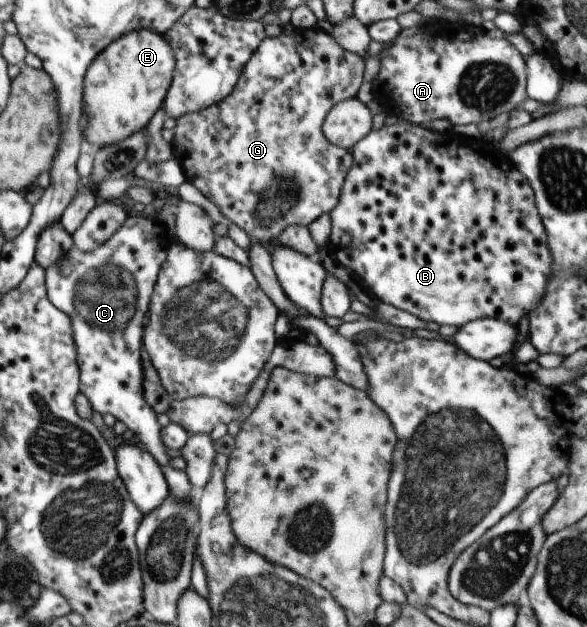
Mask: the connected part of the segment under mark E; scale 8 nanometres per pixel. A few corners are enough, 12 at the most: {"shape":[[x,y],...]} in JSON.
{"shape":[[136,29],[84,79],[85,140],[145,129],[170,90],[168,37]]}

